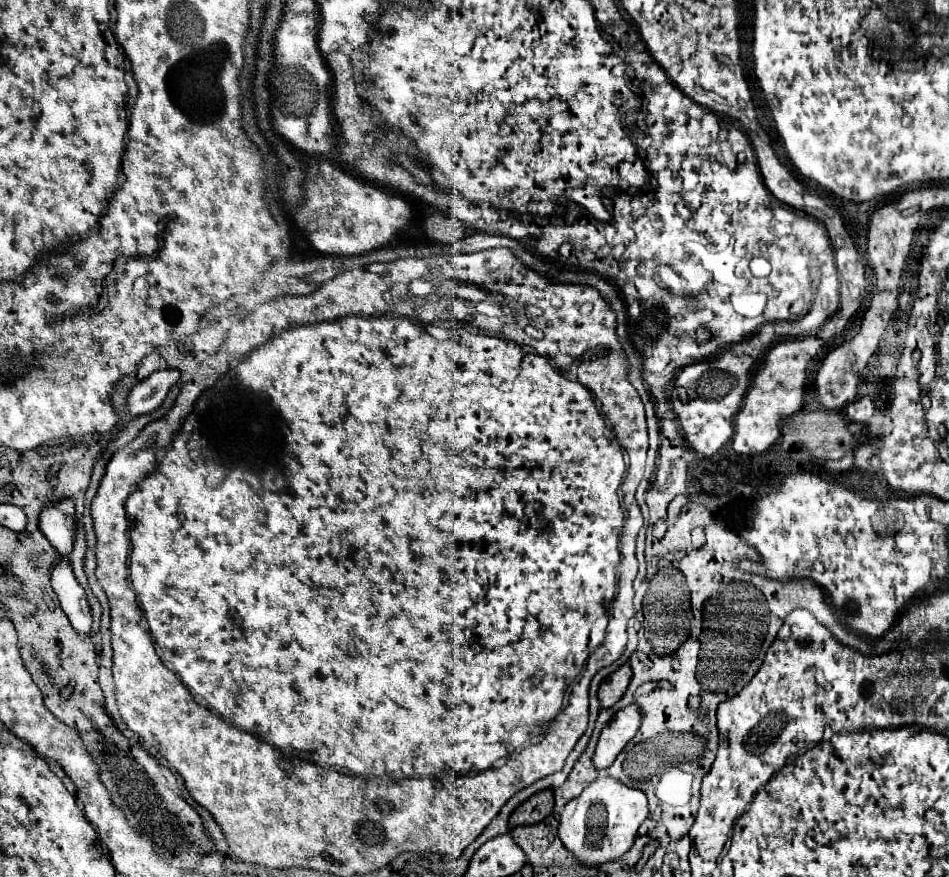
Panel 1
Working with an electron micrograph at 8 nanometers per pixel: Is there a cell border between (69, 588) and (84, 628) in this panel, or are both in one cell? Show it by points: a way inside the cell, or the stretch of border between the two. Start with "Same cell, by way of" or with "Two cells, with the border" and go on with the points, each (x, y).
Same cell, by way of (74, 608)

